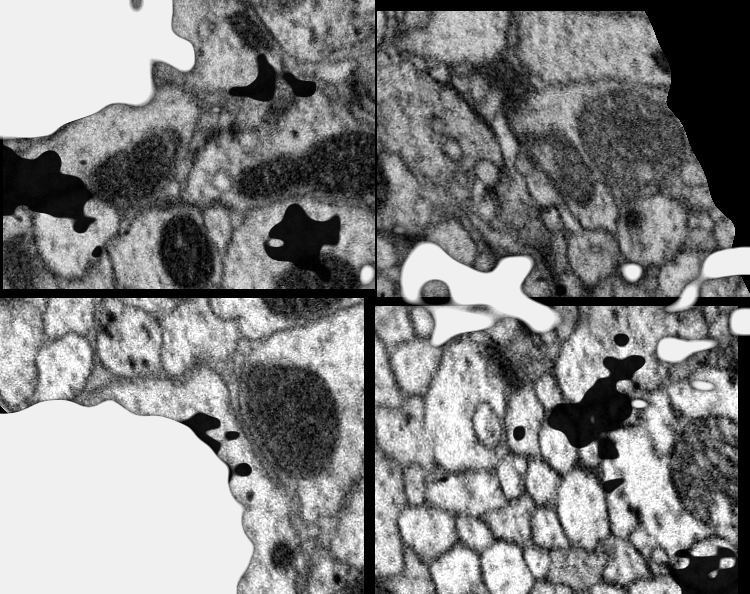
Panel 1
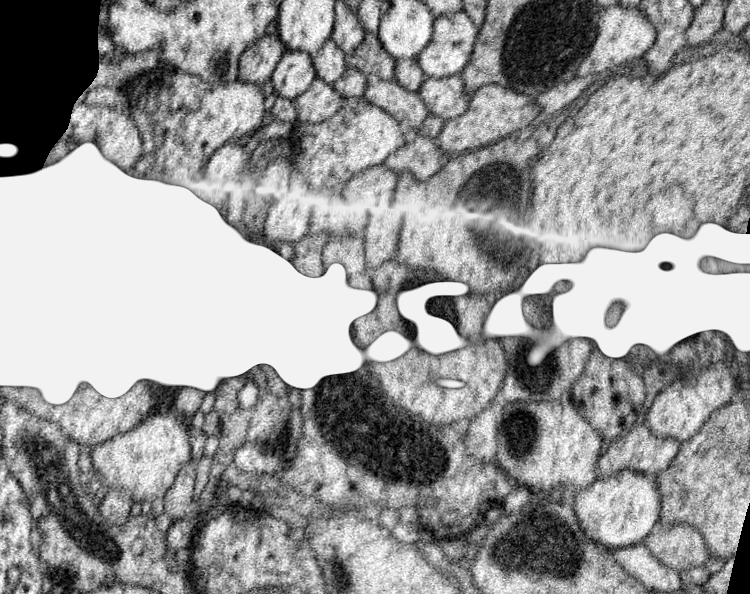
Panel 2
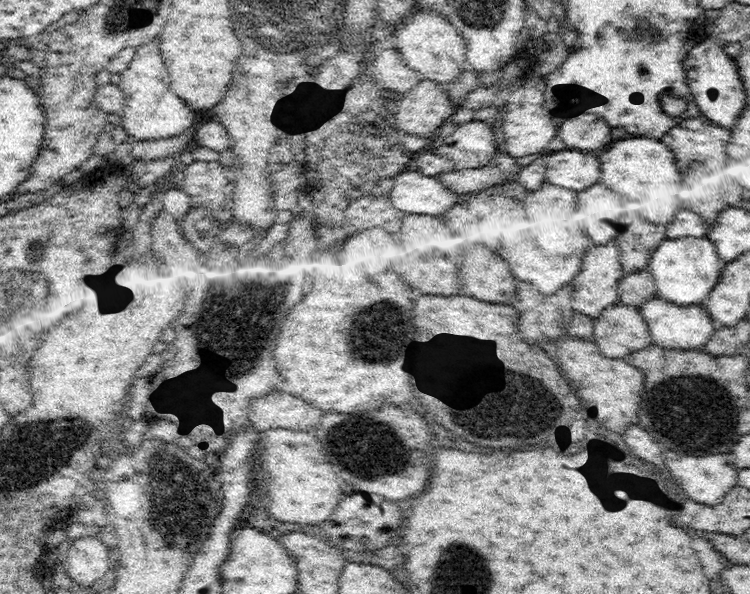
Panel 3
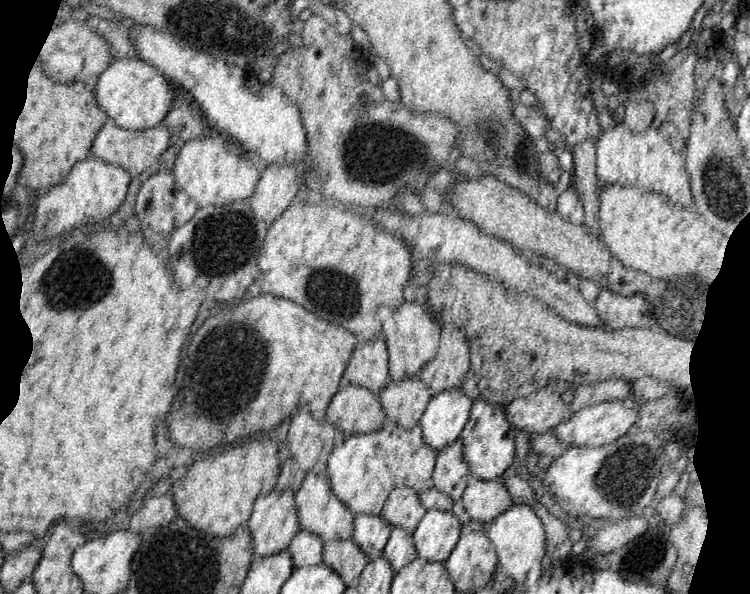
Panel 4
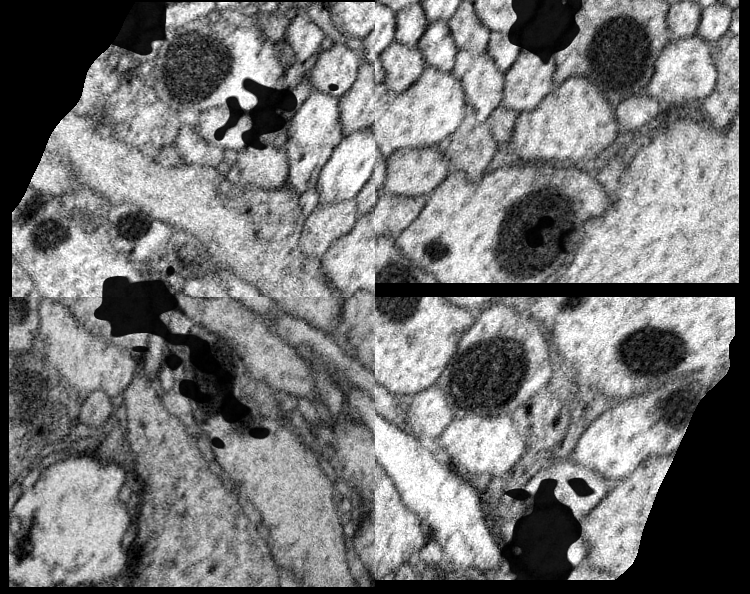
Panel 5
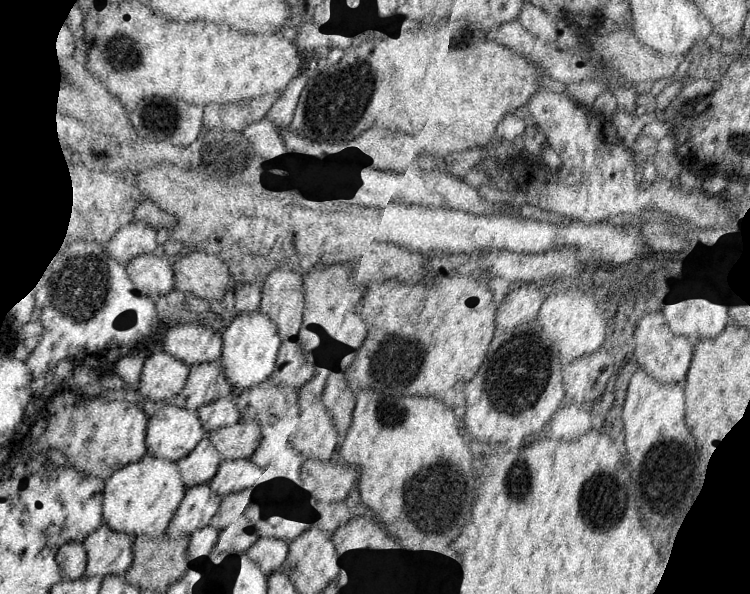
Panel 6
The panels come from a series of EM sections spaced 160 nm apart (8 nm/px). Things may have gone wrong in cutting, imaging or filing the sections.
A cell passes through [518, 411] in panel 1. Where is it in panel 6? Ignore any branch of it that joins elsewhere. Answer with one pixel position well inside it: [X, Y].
[241, 443]

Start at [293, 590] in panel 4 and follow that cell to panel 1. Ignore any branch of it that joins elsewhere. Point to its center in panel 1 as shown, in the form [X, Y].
[504, 573]

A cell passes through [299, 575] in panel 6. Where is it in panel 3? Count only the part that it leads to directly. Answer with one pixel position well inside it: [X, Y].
[622, 332]

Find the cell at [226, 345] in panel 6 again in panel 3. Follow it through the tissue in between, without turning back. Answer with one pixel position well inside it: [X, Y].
[412, 192]

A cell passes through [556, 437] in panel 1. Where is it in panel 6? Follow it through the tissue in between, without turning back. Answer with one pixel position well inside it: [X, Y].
[173, 432]

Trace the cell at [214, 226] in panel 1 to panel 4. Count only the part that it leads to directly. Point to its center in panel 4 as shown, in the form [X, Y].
[275, 189]

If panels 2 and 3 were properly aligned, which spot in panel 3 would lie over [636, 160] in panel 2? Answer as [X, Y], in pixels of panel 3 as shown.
[578, 542]

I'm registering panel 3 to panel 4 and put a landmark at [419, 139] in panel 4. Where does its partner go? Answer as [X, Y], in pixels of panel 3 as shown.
[218, 297]

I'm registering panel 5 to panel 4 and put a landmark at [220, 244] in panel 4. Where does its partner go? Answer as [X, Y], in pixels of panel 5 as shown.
[486, 378]

